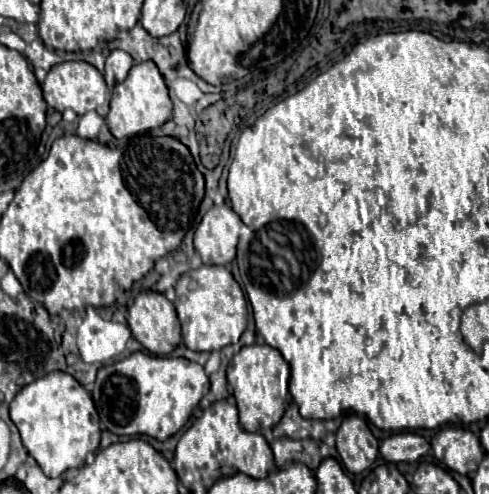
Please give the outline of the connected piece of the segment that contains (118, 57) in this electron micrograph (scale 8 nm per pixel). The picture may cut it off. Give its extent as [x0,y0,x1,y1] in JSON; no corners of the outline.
[104,50,134,88]

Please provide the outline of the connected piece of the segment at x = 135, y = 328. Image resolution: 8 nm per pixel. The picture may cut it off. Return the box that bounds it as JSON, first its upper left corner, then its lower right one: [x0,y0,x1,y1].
[126,292,184,356]

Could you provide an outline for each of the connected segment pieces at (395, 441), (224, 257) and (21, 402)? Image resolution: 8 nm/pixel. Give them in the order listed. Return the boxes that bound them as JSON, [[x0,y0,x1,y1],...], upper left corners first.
[[380,432,430,462],[194,206,242,264],[10,370,100,478]]

